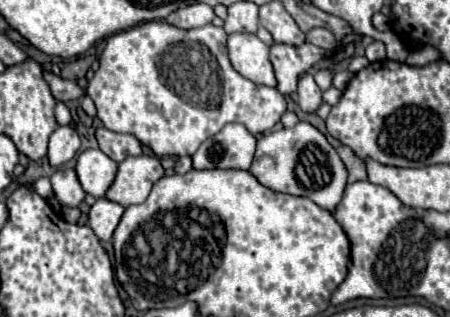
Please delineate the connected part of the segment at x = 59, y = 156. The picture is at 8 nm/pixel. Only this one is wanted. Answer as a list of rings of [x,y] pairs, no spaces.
[[[69,125],[57,127],[49,137],[49,153],[47,153],[49,165],[51,167],[65,165],[77,155],[77,149],[79,149],[79,135],[75,133],[75,129]]]

